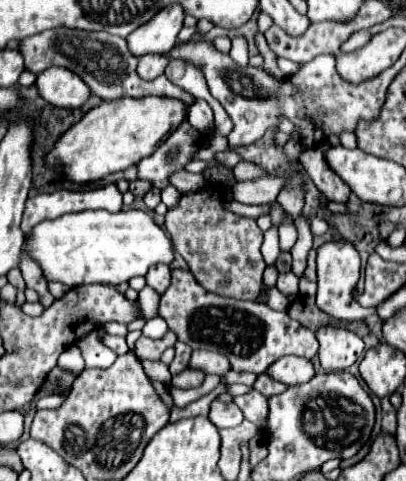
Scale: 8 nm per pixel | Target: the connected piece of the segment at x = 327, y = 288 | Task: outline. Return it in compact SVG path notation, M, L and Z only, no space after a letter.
M333 241L325 243L323 247L317 249L317 307L331 315L333 319L339 321L357 321L376 314L376 309L361 307L353 299L353 291L359 281L359 269L361 269L361 259L355 251L355 247L347 241Z

